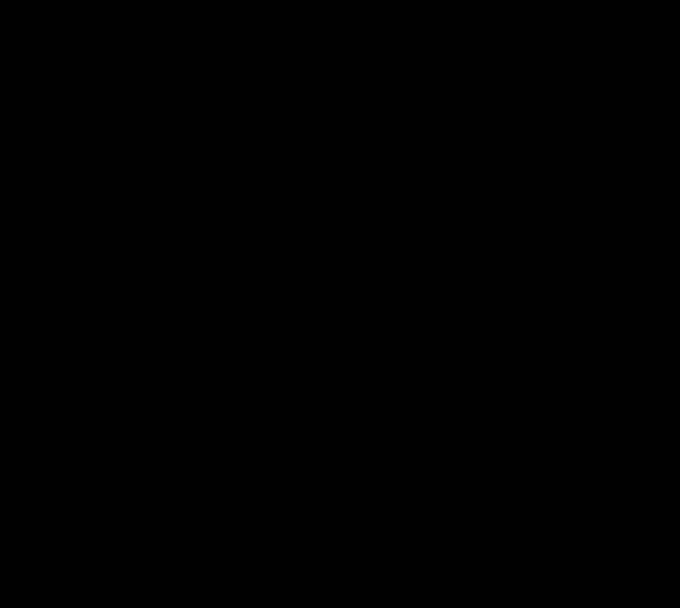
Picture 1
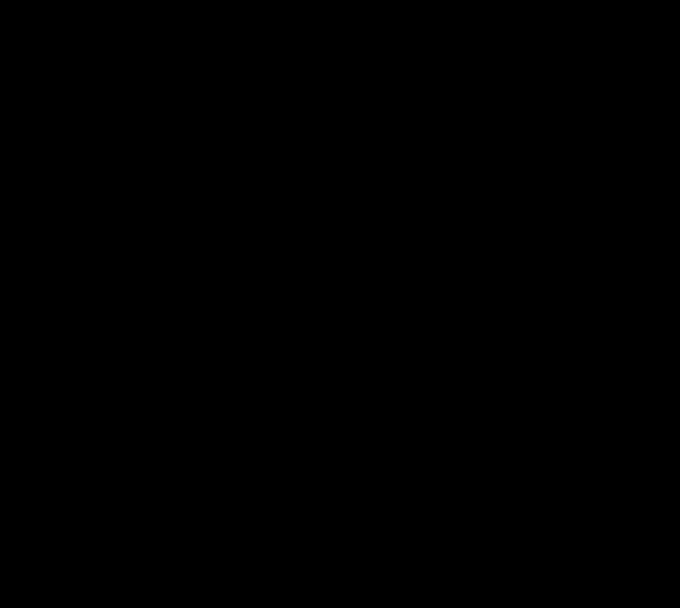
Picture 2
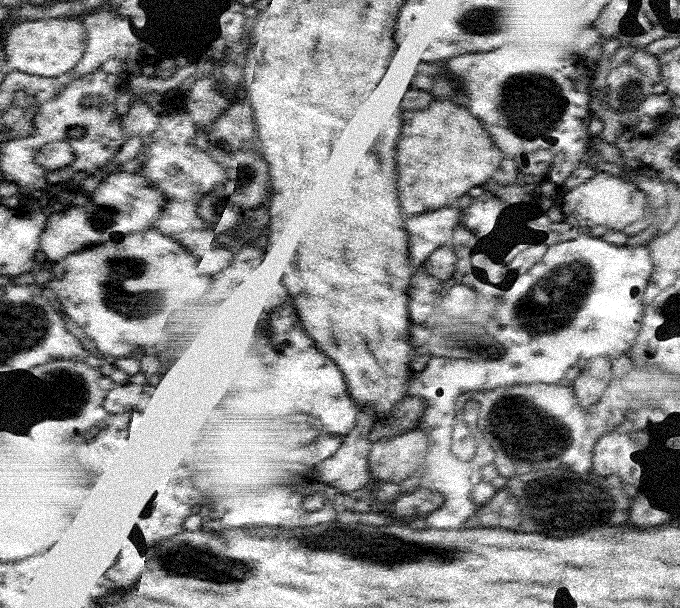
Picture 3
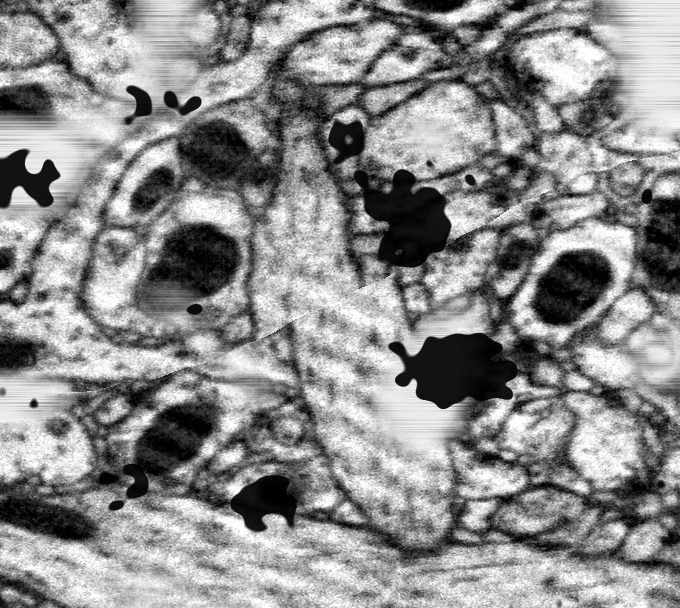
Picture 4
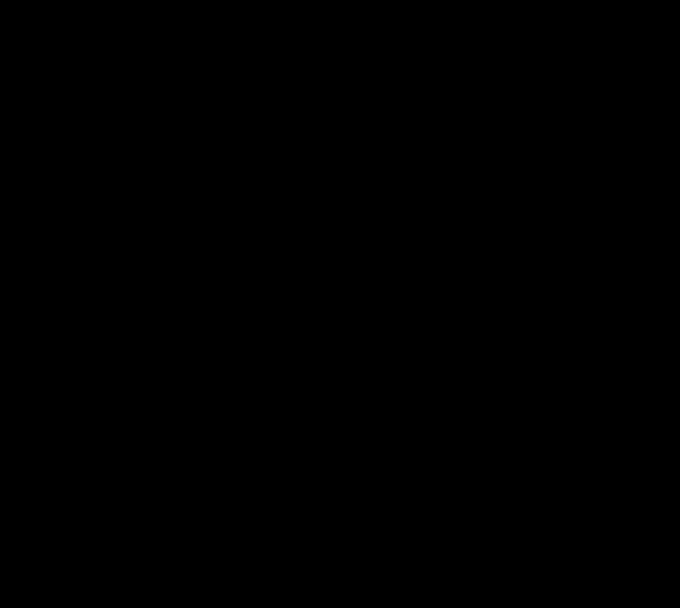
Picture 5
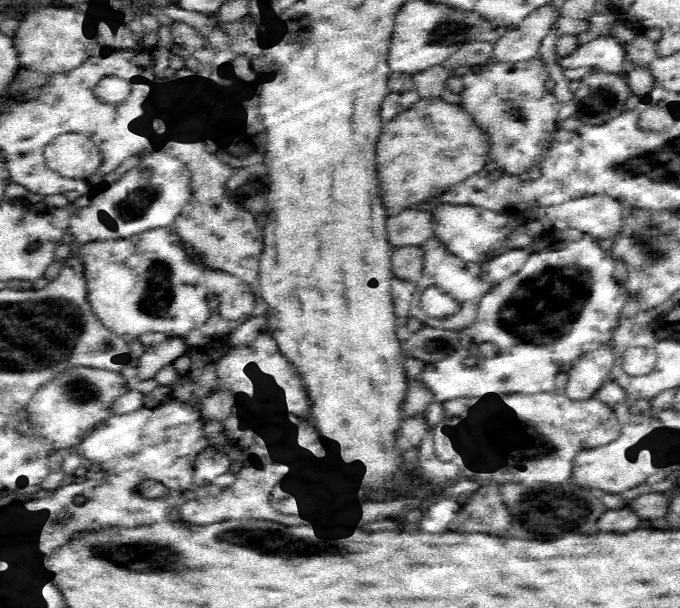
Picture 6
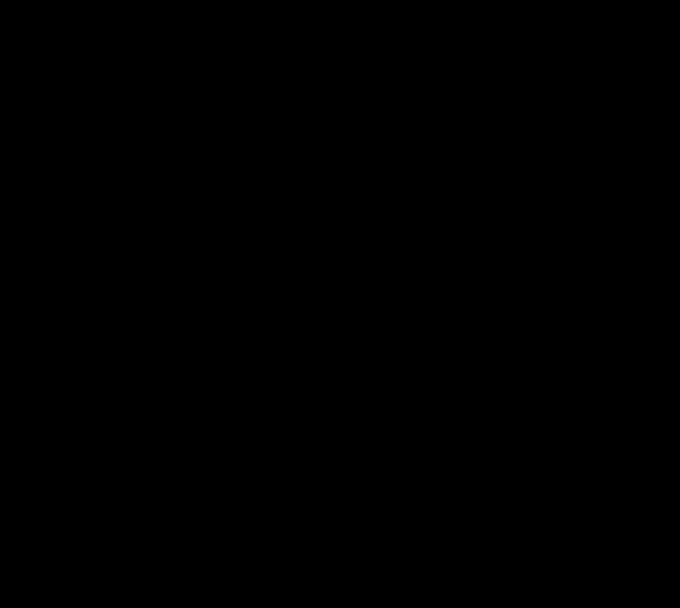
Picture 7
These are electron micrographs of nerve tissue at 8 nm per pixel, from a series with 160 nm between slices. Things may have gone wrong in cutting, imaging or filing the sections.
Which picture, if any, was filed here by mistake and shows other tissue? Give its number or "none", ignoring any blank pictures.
none

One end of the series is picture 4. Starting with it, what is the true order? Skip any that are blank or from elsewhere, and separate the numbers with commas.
4, 6, 3

